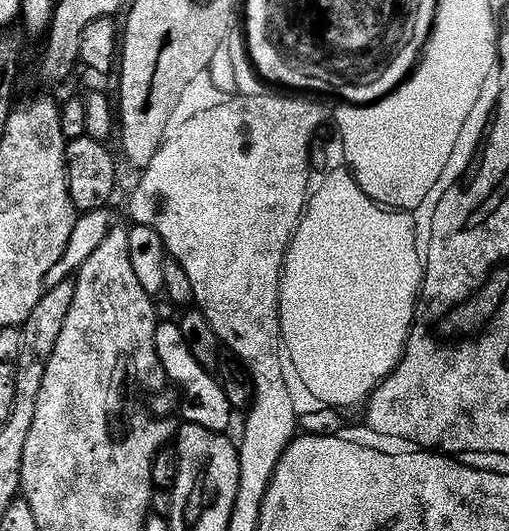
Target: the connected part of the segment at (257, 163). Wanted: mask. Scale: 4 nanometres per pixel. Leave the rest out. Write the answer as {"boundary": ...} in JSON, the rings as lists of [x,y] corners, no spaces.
{"boundary":[[[282,93],[280,98],[267,99],[236,99],[234,105],[215,107],[209,115],[199,115],[198,121],[184,123],[184,128],[177,132],[173,140],[169,140],[168,147],[158,149],[161,156],[156,162],[149,162],[139,172],[140,180],[136,183],[136,188],[132,191],[132,196],[128,199],[128,211],[132,214],[132,219],[136,223],[141,223],[144,227],[153,227],[156,231],[129,230],[128,240],[130,241],[130,263],[134,268],[134,274],[142,284],[142,289],[146,294],[153,297],[161,294],[164,282],[162,281],[162,261],[166,258],[166,251],[160,244],[162,242],[168,246],[167,254],[171,258],[177,259],[186,269],[190,277],[190,285],[194,285],[194,303],[210,321],[214,333],[220,338],[221,344],[227,350],[233,351],[235,355],[244,362],[244,370],[248,372],[252,381],[252,405],[250,414],[256,423],[261,423],[264,427],[287,428],[290,420],[295,418],[294,405],[290,397],[290,390],[287,389],[287,381],[284,379],[282,361],[280,360],[282,344],[280,342],[280,270],[284,268],[284,255],[288,252],[288,243],[292,240],[300,218],[304,216],[306,204],[310,198],[310,188],[304,184],[304,149],[308,138],[316,135],[316,122],[321,120],[320,101],[310,101],[310,103],[299,103],[296,99],[291,99],[288,93]]]}

